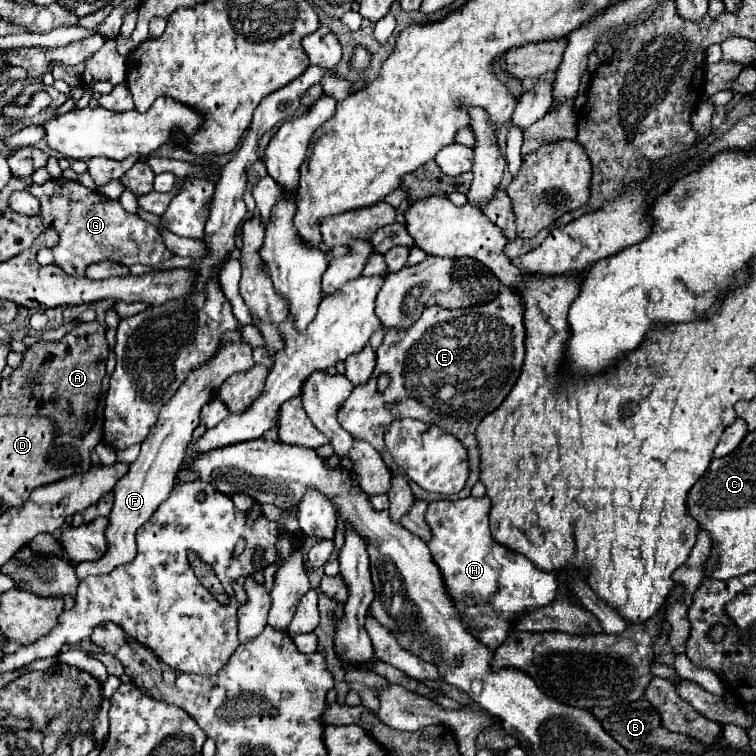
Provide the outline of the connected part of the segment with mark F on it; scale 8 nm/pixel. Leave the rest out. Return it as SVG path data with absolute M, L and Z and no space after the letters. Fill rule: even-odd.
M244 340L238 342L222 342L218 354L212 356L212 360L204 362L200 370L194 370L192 376L184 380L180 390L176 390L174 398L170 398L168 404L164 404L164 410L160 410L160 418L156 420L156 426L152 426L148 438L142 442L142 450L138 460L130 466L128 474L114 486L114 508L108 516L108 528L106 528L106 554L96 562L80 562L78 564L78 578L86 576L100 576L110 574L116 566L132 562L136 558L136 530L150 520L150 516L156 512L156 508L170 496L176 472L186 456L186 446L192 442L192 432L200 424L200 410L208 400L214 396L216 390L226 382L228 376L236 372L246 372L254 366L252 360L252 346Z

